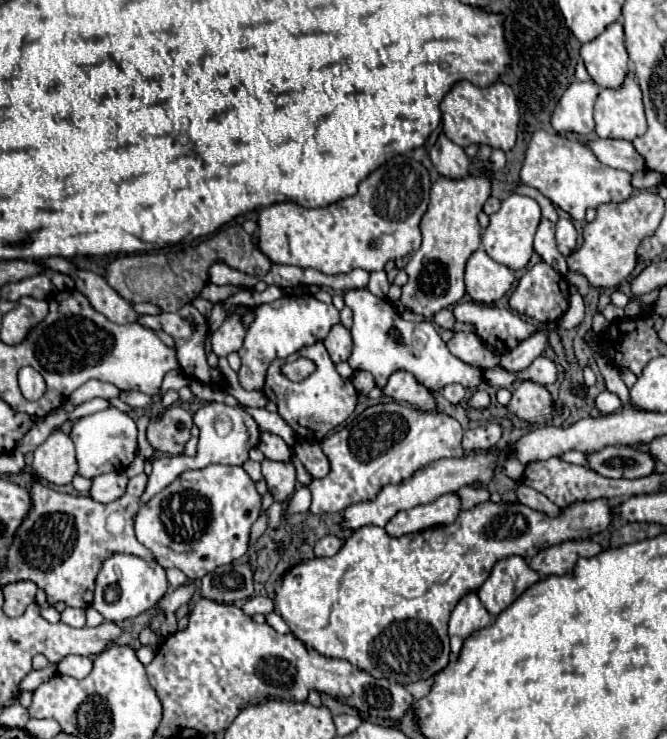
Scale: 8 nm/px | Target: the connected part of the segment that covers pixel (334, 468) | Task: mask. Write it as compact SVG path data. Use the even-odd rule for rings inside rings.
M382 402L370 406L348 426L320 442L324 454L330 460L330 472L324 478L312 480L308 484L312 494L310 512L344 512L356 502L376 498L382 486L398 484L434 460L460 458L464 456L460 440L462 426L446 414L426 414L414 406L398 402Z

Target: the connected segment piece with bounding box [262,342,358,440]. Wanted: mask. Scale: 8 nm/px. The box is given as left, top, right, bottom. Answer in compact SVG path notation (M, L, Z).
M316 342L312 346L304 346L304 350L298 350L296 354L290 356L290 360L296 358L310 358L316 362L316 372L312 376L308 376L302 382L290 382L282 372L280 366L284 364L284 360L276 360L268 366L266 372L266 382L264 382L264 396L272 402L276 402L278 406L278 414L292 426L292 430L296 432L296 436L300 438L314 438L322 440L328 432L332 432L338 424L342 424L356 408L356 390L352 386L350 378L342 378L336 372L334 362L330 360L326 348L322 342Z

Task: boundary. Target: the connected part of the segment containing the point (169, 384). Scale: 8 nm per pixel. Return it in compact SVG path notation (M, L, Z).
M170 370L170 372L164 376L164 382L162 382L162 394L164 394L166 390L170 390L170 388L180 390L180 388L186 386L186 384L188 384L188 378L186 378L182 372Z

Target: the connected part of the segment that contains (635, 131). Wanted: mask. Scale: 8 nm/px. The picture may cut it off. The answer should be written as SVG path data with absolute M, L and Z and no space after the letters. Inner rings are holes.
M632 70L628 72L624 86L600 90L594 106L594 120L600 138L634 140L646 132L642 92Z

